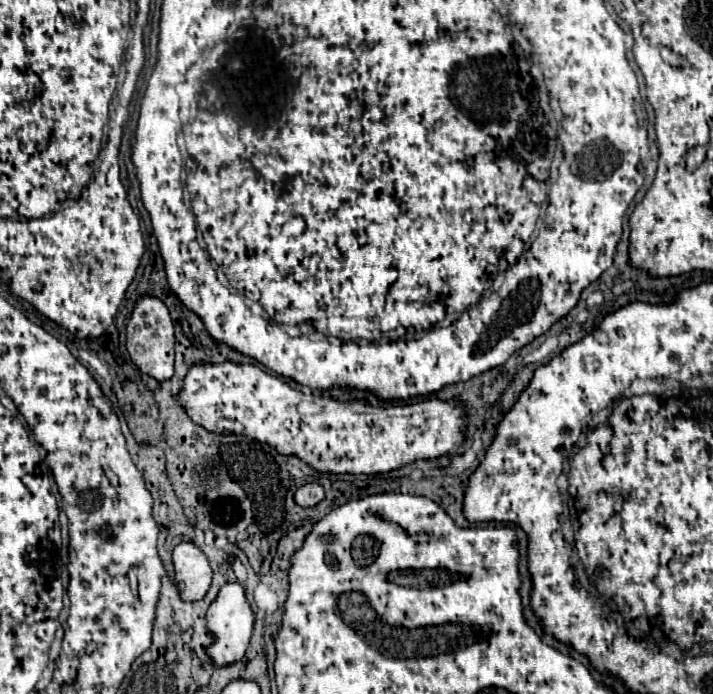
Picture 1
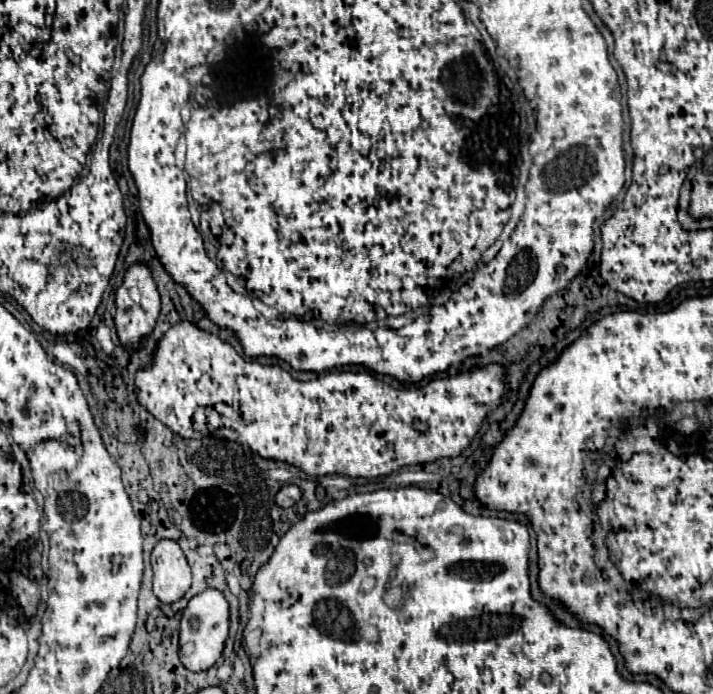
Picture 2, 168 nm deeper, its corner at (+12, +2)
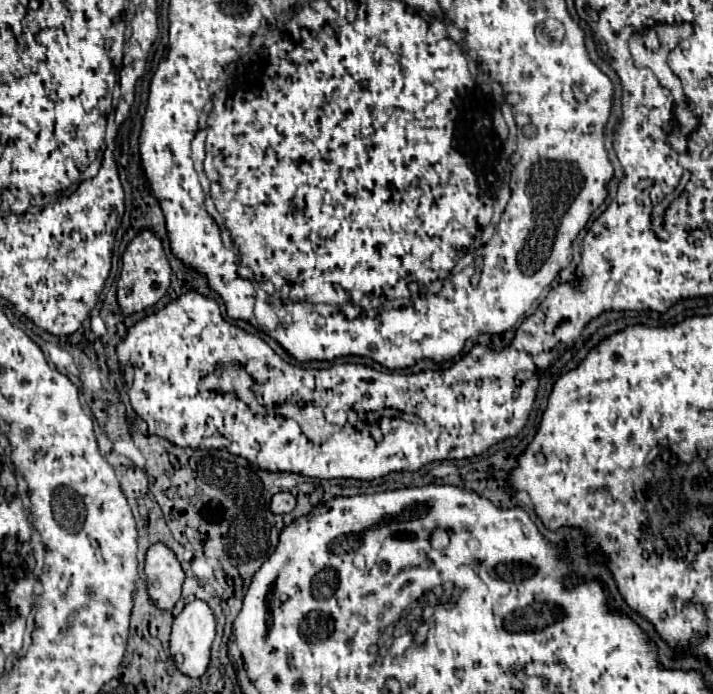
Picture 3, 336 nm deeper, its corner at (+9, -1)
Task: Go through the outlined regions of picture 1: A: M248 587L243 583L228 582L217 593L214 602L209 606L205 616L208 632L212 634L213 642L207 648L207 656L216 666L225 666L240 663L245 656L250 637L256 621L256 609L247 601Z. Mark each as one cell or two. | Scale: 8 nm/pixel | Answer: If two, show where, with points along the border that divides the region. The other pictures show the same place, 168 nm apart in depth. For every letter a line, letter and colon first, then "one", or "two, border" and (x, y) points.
A: one

